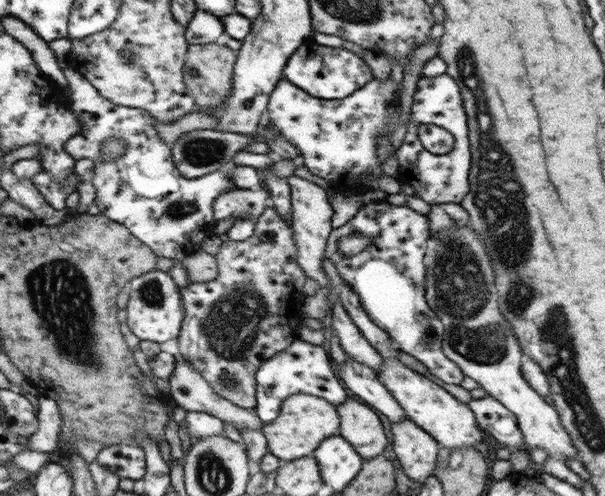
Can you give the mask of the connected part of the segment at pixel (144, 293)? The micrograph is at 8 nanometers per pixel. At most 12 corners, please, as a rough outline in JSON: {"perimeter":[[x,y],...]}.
{"perimeter":[[169,272],[128,286],[127,326],[141,341],[181,334],[184,301]]}

